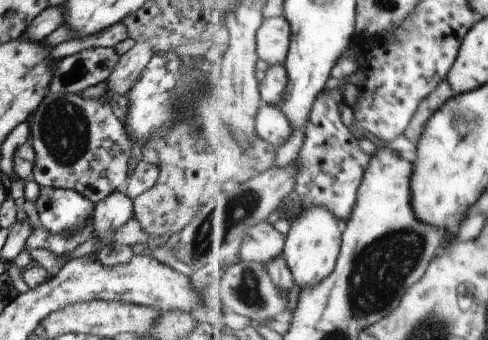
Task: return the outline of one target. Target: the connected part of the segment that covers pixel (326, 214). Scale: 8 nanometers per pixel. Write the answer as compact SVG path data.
M311 207L293 222L287 235L284 258L290 266L295 284L301 291L318 287L337 271L341 256L345 225L327 207Z

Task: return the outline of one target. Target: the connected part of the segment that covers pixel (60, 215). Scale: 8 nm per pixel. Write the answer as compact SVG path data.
M42 187L36 202L43 230L50 235L78 235L91 220L92 202L71 189Z

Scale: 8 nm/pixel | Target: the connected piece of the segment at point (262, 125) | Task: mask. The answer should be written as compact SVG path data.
M264 103L258 114L257 130L260 137L277 148L286 145L295 132L286 114L277 105L269 103Z

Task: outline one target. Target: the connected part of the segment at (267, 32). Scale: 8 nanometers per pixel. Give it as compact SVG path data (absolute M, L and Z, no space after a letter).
M288 17L267 19L257 38L260 58L270 66L287 64L293 44L292 24Z

